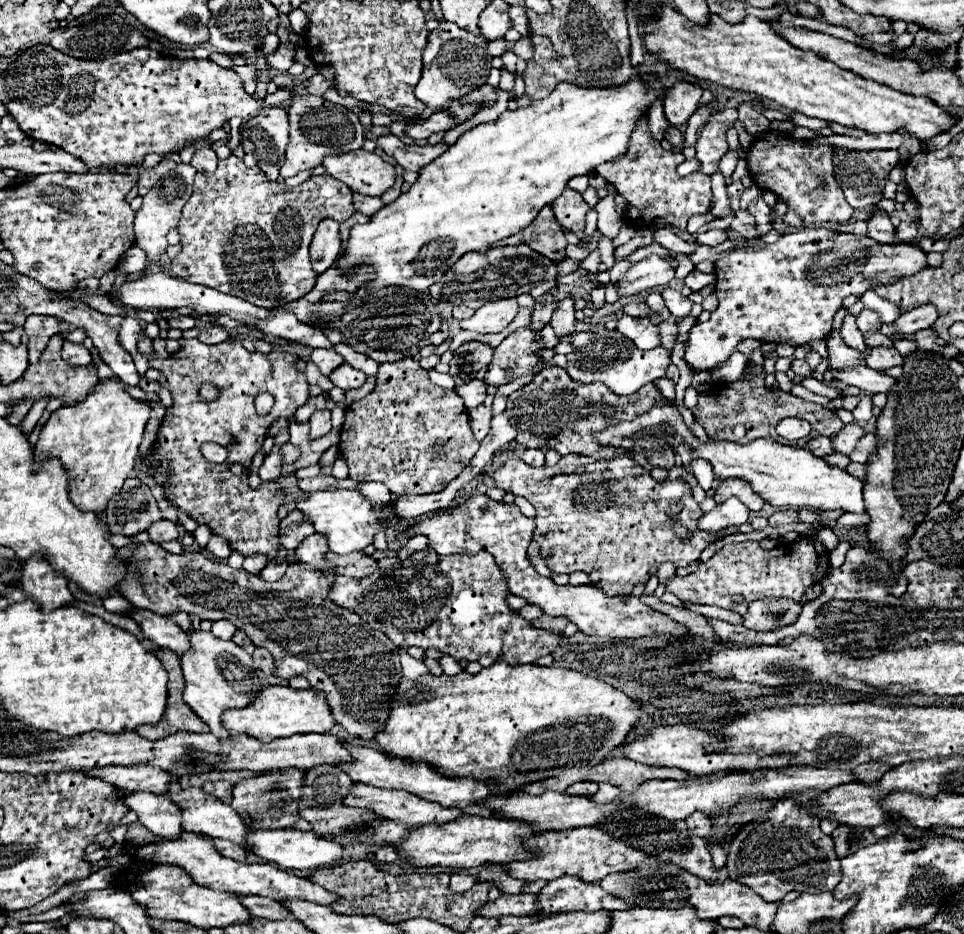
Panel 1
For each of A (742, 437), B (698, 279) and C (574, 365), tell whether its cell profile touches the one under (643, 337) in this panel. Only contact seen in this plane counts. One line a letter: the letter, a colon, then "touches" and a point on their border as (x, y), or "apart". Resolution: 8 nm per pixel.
A: apart
B: apart
C: touches (635, 343)

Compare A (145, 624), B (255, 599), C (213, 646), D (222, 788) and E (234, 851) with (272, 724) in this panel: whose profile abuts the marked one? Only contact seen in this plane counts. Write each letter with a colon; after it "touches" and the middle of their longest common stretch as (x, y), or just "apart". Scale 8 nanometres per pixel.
A: apart
B: touches (326, 702)
C: touches (236, 707)
D: apart
E: apart

